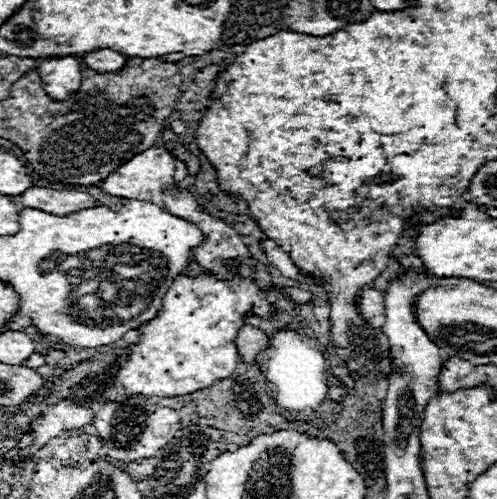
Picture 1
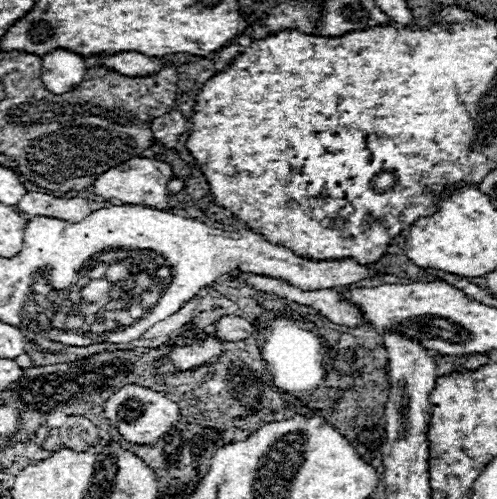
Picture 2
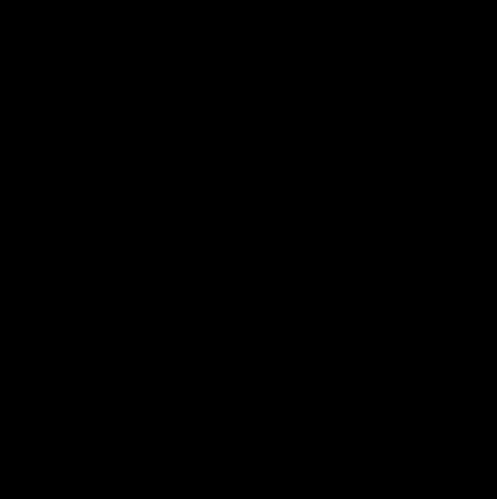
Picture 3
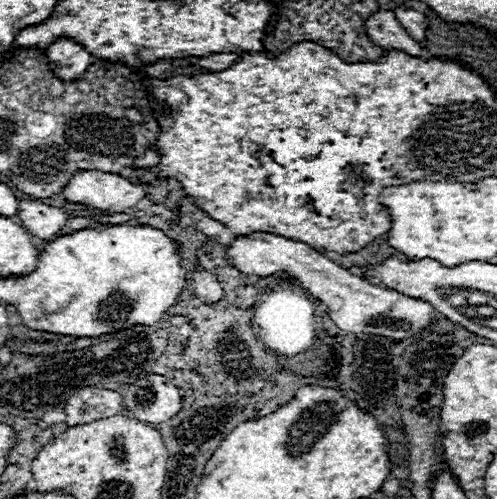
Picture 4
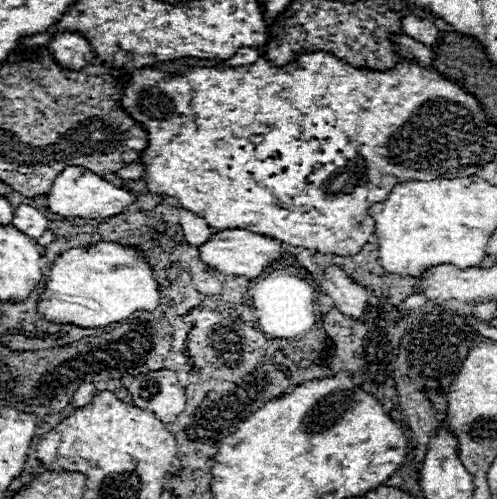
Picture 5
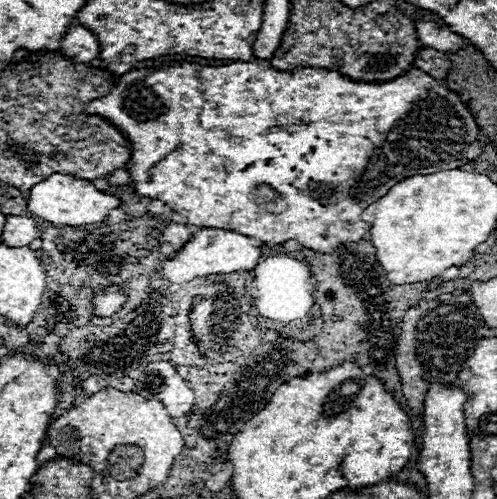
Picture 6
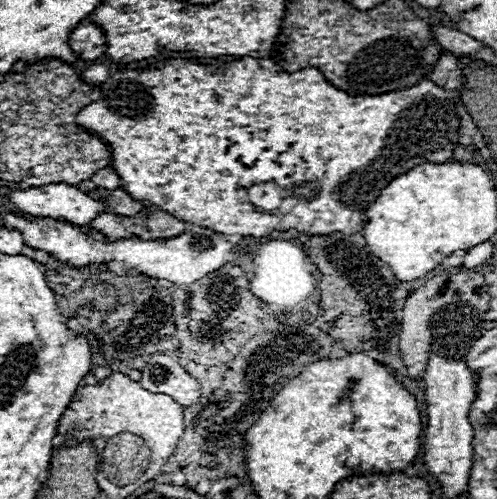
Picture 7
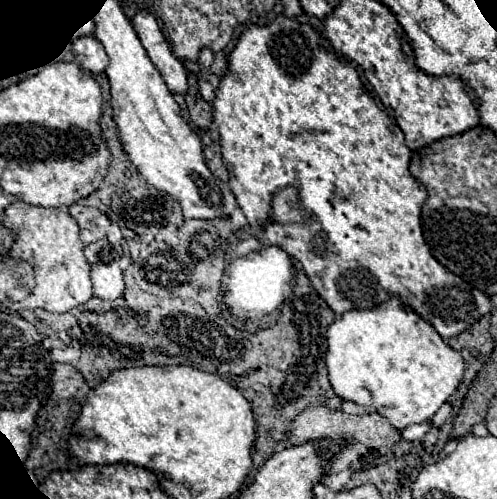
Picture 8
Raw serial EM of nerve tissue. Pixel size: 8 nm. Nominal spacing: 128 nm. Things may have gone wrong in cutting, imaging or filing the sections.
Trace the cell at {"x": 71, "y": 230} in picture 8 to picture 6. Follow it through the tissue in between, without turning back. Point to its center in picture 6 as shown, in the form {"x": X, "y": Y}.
{"x": 108, "y": 419}

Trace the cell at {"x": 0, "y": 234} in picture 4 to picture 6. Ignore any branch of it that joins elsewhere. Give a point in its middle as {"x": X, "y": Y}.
{"x": 15, "y": 279}

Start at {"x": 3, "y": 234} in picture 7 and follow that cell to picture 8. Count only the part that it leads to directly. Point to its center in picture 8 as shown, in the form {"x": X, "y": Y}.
{"x": 90, "y": 54}

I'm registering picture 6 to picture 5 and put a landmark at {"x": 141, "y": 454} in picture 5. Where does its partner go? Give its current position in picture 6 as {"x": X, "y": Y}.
{"x": 141, "y": 454}

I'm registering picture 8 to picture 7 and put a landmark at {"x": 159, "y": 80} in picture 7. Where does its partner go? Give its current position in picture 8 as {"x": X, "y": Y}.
{"x": 327, "y": 75}

